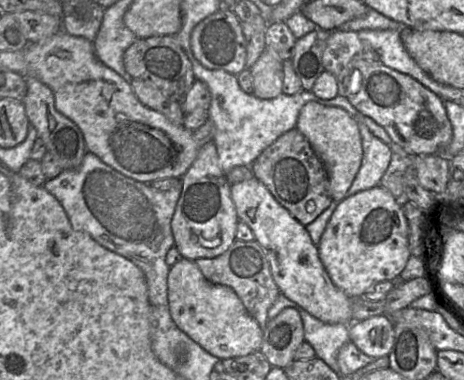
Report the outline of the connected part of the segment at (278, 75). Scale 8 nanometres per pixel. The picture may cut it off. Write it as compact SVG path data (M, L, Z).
M269 48L249 69L253 77L253 95L262 100L274 99L282 93L283 61Z

